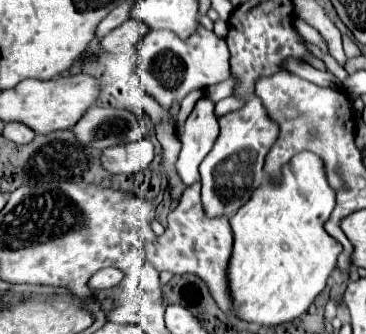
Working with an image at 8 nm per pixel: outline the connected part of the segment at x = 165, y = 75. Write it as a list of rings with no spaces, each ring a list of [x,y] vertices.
[[[201,25],[189,39],[179,39],[171,31],[149,31],[137,43],[137,53],[137,75],[141,85],[163,109],[179,107],[191,91],[205,89],[231,77],[230,53],[225,40]]]

